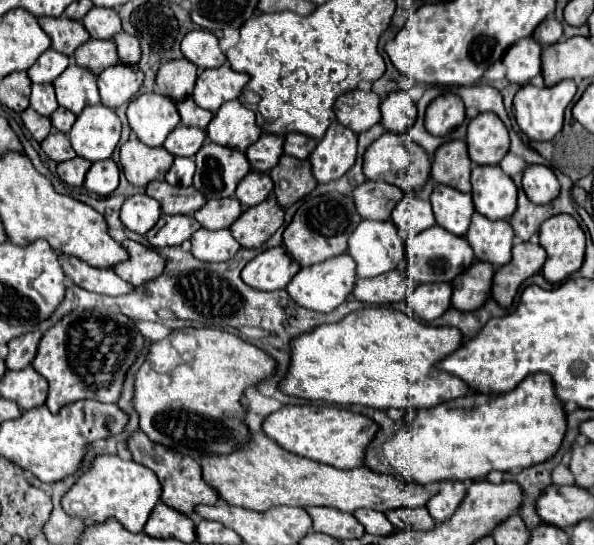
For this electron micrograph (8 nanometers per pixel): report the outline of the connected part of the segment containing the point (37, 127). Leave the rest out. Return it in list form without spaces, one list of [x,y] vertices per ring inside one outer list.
[[[27,108],[27,110],[21,114],[21,120],[23,120],[25,128],[31,132],[31,136],[33,136],[37,142],[41,142],[41,140],[53,130],[51,120],[45,118],[45,116],[41,116],[41,114],[37,114],[33,108]]]

